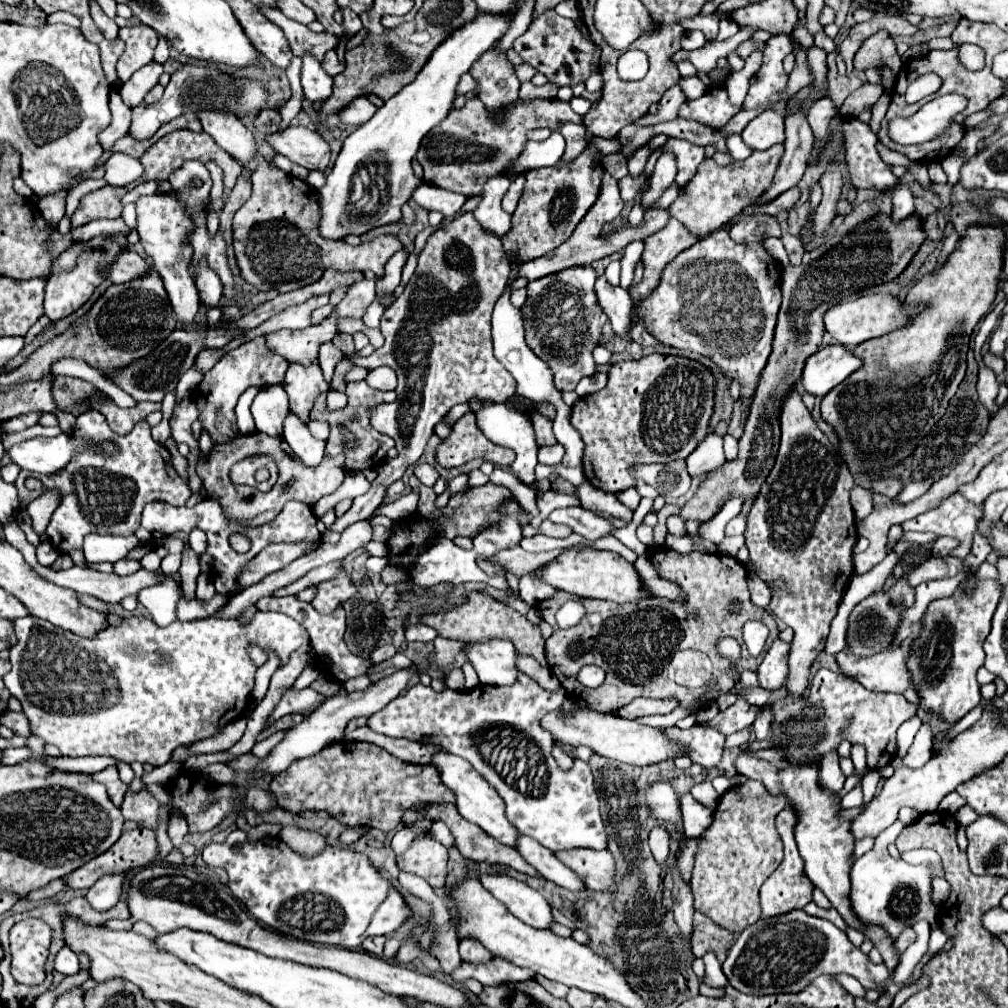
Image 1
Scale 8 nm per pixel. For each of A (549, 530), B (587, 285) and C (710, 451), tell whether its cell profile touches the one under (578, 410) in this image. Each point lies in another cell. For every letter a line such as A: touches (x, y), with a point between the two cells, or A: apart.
A: apart
B: touches (598, 390)
C: touches (697, 446)

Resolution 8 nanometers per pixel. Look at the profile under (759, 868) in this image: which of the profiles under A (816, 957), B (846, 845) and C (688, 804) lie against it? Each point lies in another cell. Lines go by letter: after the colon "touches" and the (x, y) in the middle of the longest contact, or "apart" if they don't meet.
A: touches (748, 926)
B: touches (769, 789)
C: touches (709, 825)

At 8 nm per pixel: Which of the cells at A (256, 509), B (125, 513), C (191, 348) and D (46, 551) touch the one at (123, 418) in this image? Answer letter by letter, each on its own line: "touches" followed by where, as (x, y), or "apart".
A: apart
B: touches (113, 430)
C: touches (149, 401)
D: apart

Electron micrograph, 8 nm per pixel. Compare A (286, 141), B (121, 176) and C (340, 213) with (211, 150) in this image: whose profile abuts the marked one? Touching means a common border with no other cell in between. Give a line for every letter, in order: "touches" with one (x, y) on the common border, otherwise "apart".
A: apart
B: touches (143, 166)
C: apart

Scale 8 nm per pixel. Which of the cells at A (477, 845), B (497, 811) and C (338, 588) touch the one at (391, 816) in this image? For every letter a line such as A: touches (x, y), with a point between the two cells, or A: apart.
A: touches (441, 802)
B: touches (443, 781)
C: apart

